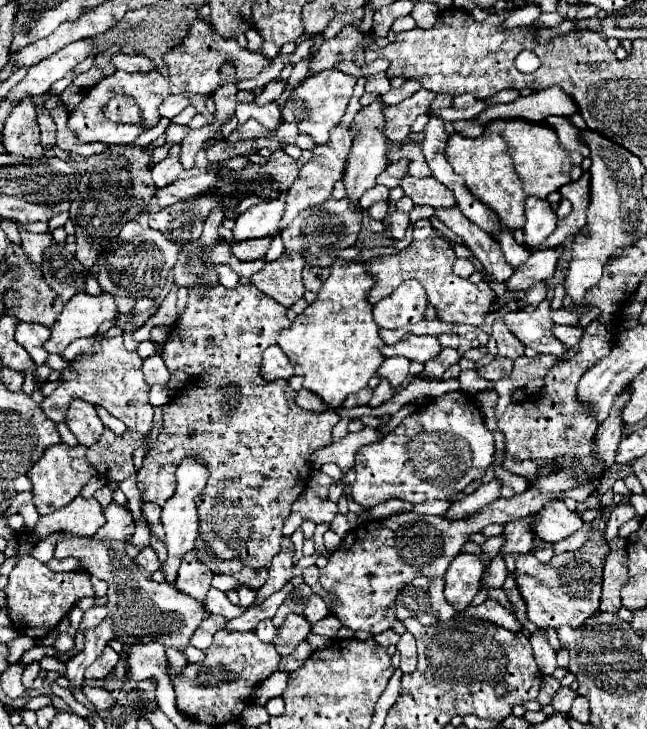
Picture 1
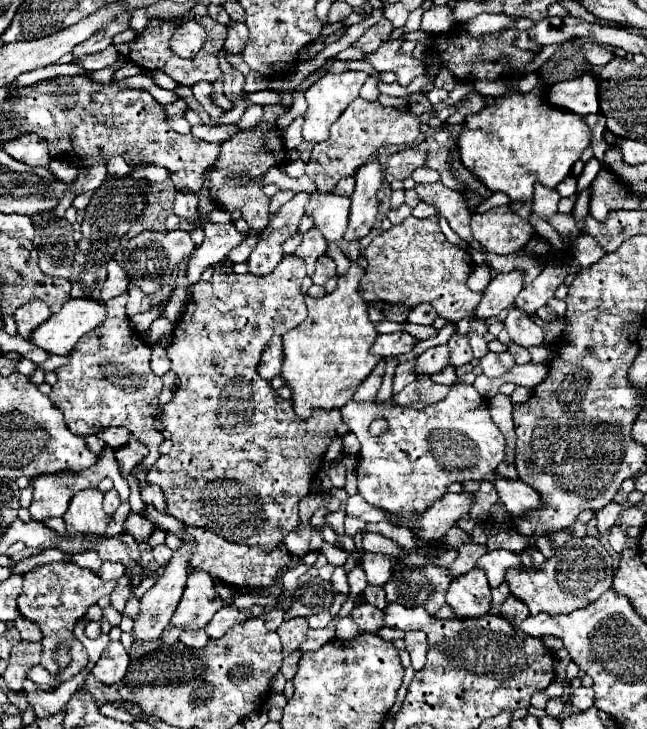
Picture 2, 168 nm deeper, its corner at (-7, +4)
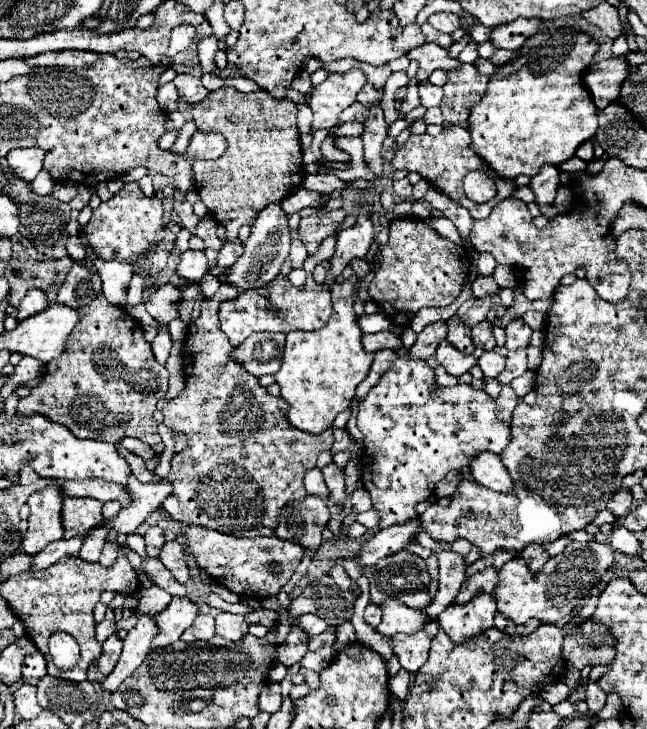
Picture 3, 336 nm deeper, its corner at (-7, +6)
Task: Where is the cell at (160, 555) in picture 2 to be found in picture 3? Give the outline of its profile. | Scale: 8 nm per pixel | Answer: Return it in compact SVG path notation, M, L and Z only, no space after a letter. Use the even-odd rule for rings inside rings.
M175 540L173 542L165 542L163 550L159 552L159 558L165 564L165 568L169 568L171 572L177 572L177 574L185 572L185 566L187 566L185 548L179 542L175 542Z

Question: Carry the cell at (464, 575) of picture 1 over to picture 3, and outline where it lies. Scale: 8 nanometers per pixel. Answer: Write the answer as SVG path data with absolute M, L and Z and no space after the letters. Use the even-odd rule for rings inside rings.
M475 594L475 598L471 598L471 602L465 602L463 606L449 604L439 614L437 622L453 642L461 644L465 642L465 638L491 628L495 612L497 606L491 594Z

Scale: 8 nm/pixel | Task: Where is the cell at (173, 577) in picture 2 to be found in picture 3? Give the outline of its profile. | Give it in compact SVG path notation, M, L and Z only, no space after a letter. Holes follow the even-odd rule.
M143 614L143 616L139 616L137 624L129 630L115 670L103 680L105 692L115 692L119 688L119 684L145 660L145 656L151 650L151 642L153 642L155 634L159 632L159 628L155 626L155 618L157 618L157 614L153 614L153 616Z

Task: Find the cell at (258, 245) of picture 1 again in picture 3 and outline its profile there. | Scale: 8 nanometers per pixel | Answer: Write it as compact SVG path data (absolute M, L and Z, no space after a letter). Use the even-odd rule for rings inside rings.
M225 242L219 256L217 256L217 264L219 266L231 266L237 262L237 258L243 254L243 244L241 242Z

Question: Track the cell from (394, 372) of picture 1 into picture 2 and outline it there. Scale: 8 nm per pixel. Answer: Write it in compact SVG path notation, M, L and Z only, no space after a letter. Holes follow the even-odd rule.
M433 346L427 352L423 352L419 358L419 374L421 376L431 376L437 374L441 370L445 370L447 366L451 366L449 362L449 346Z

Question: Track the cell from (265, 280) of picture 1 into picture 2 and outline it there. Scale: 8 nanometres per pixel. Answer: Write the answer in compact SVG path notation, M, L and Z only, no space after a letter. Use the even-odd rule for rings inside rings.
M311 228L305 236L303 236L303 242L301 246L297 248L295 252L297 256L301 256L305 262L307 262L307 274L311 276L313 270L315 270L315 262L321 254L325 254L325 238L323 234L317 230L317 228Z

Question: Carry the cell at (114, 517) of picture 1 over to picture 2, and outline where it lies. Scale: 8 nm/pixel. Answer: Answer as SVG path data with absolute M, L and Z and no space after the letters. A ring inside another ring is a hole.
M129 514L127 516L127 520L125 520L125 528L131 532L131 536L137 540L137 542L147 542L149 540L149 536L151 536L151 532L155 530L155 526L149 522L149 520L145 520L143 516L139 516L139 514Z

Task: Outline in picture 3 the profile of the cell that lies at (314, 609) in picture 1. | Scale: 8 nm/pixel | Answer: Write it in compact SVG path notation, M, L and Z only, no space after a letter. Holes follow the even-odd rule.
M311 614L299 616L297 622L299 622L299 626L301 626L309 636L317 636L317 634L321 634L321 632L327 630L327 622L323 622L321 618L315 618L315 616L311 616Z

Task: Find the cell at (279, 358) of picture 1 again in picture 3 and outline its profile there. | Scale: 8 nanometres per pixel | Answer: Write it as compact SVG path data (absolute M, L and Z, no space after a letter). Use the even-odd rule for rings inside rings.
M259 332L249 336L241 346L233 350L233 358L245 366L247 372L253 376L265 376L275 374L281 366L285 348L285 334L273 334L273 332Z

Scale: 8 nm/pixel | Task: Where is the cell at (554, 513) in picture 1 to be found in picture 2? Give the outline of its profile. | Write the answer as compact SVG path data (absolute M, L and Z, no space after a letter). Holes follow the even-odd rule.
M493 474L493 486L499 494L499 500L511 514L523 516L527 510L539 506L539 494L521 480L507 480L505 476Z

